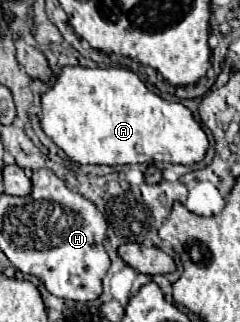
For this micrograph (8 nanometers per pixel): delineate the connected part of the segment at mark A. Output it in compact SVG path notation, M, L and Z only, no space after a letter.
M66 66L54 86L42 96L42 130L78 164L140 164L170 162L182 166L198 164L210 146L208 136L194 114L180 102L166 102L150 92L144 82L126 68L84 68Z

